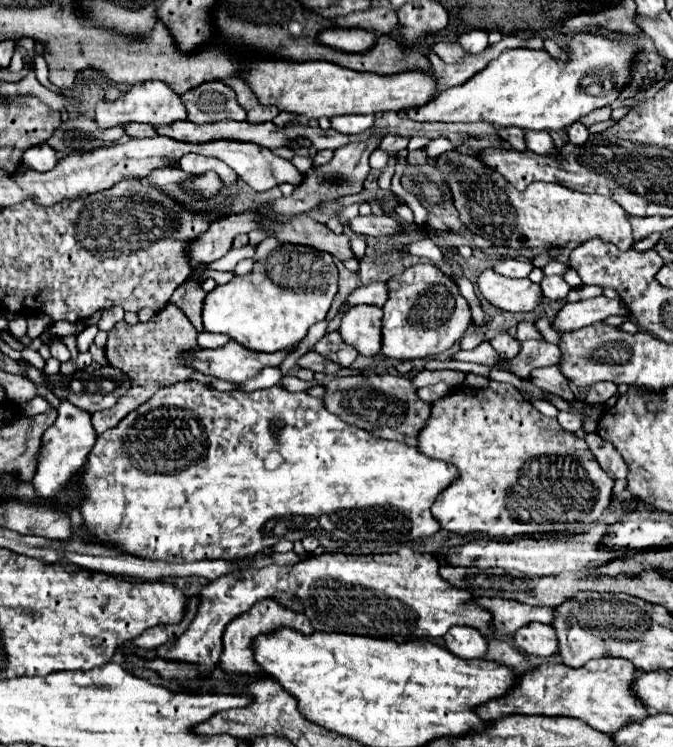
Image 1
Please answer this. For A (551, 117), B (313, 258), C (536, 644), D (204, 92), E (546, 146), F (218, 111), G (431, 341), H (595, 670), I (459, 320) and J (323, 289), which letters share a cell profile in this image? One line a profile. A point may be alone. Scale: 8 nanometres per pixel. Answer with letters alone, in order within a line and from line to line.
A
B J
C
D F
E
G I
H

